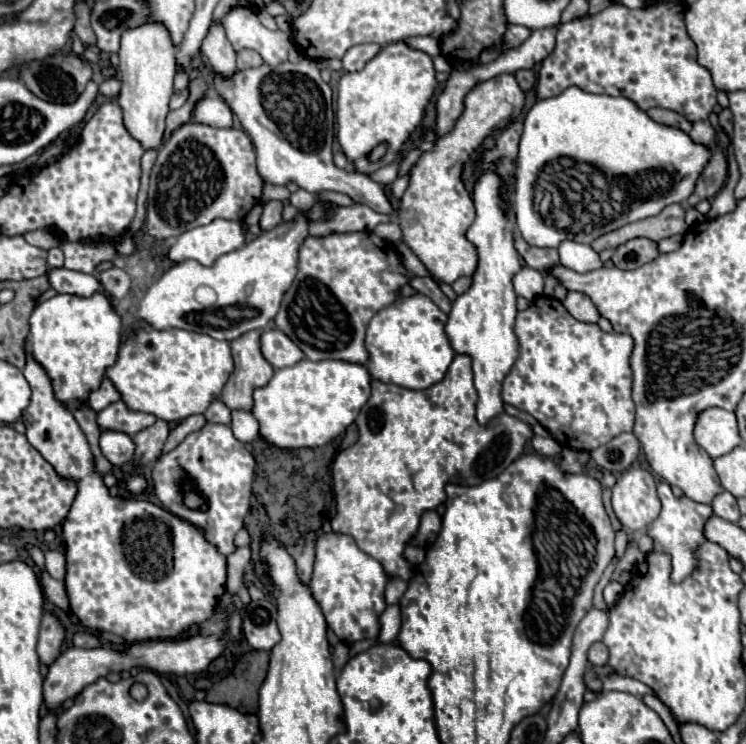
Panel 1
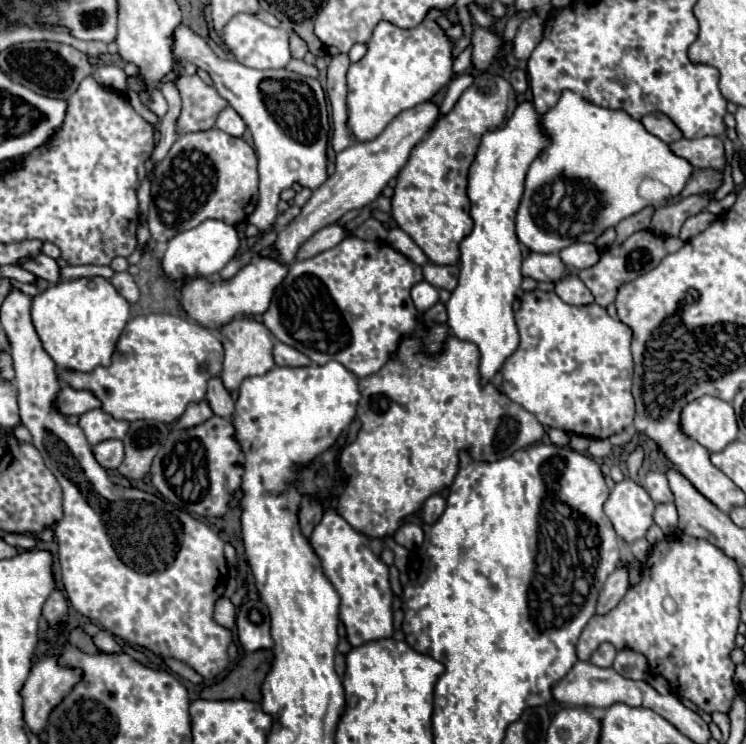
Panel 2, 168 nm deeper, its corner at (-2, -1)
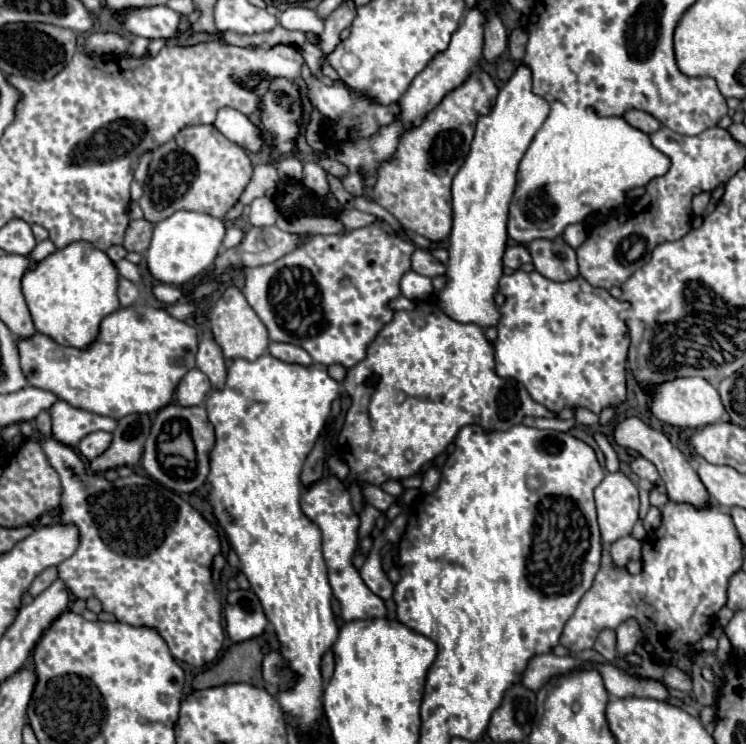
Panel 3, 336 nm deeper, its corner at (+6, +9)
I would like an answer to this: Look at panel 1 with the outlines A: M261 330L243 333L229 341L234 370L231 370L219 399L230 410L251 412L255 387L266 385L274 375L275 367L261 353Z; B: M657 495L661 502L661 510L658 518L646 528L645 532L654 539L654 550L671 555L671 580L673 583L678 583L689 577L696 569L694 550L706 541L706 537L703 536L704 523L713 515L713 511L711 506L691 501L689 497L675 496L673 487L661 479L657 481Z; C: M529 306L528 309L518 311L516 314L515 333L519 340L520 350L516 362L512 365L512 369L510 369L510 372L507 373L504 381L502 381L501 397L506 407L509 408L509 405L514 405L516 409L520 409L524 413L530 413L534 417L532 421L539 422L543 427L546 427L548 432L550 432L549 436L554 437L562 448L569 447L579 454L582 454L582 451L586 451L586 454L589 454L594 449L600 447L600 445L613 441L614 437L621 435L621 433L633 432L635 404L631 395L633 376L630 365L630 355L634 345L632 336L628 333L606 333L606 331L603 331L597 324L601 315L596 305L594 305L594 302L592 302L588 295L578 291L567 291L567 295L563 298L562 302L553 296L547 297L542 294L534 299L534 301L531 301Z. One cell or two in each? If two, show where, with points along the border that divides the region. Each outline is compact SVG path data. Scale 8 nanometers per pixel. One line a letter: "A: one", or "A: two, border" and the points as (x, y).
A: one
B: one
C: two, border (560, 302), (579, 320), (596, 323)

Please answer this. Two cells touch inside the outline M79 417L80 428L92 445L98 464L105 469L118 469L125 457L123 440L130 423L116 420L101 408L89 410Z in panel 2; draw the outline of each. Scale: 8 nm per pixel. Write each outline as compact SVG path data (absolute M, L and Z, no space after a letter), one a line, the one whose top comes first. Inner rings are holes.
M101 408L89 410L79 417L80 428L84 431L86 439L92 447L103 440L123 441L130 426L127 421L116 420Z
M118 439L103 440L92 448L98 464L105 469L118 469L125 457L125 446Z

